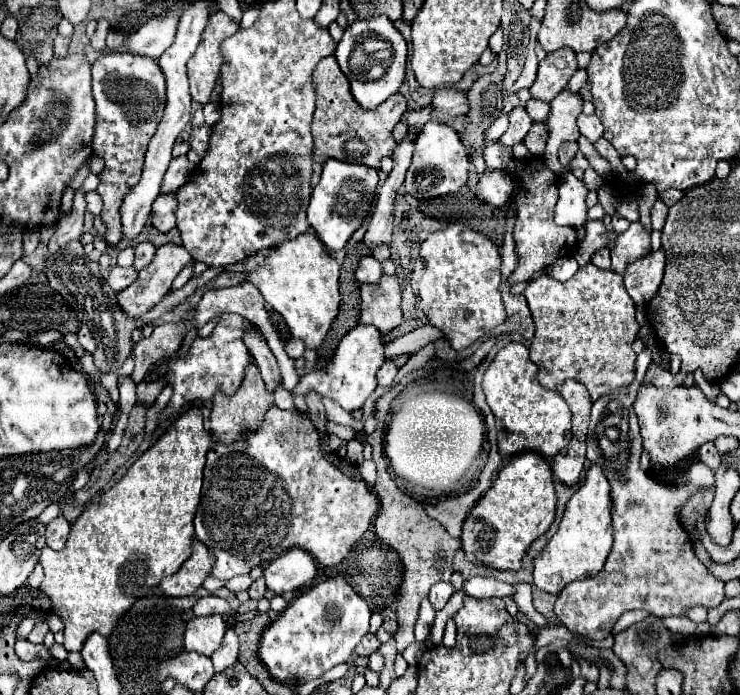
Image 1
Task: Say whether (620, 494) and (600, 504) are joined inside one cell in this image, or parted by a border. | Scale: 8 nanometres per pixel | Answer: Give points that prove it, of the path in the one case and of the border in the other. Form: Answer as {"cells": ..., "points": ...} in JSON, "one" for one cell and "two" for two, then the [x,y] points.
{"cells":"two","points":[[578,581],[596,577],[601,572],[614,543],[610,485],[601,466],[593,464]]}

